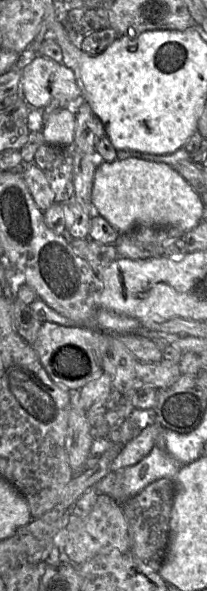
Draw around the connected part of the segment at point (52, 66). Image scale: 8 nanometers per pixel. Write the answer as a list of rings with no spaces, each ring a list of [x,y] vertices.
[[[41,54],[36,55],[21,68],[21,96],[32,109],[68,108],[75,115],[85,101],[72,69]]]

